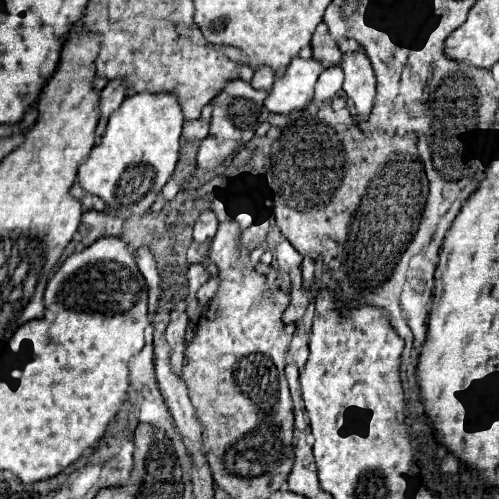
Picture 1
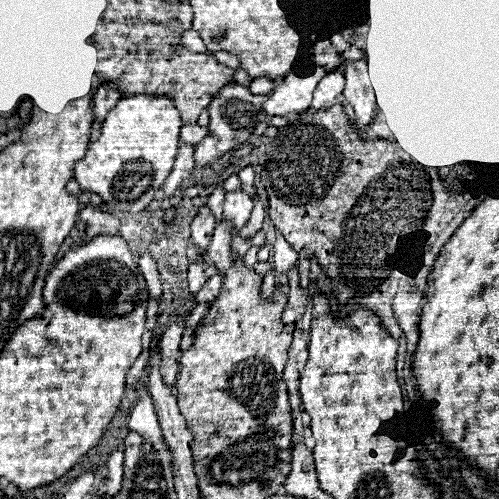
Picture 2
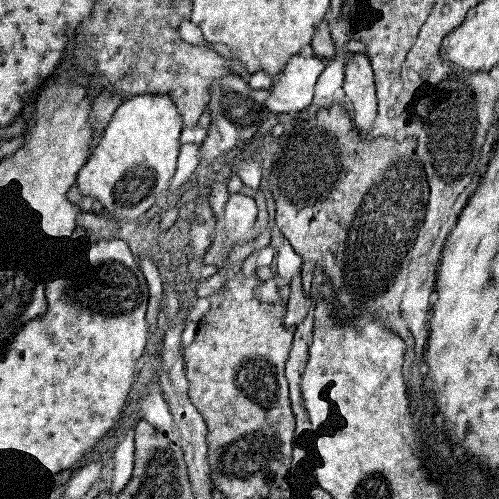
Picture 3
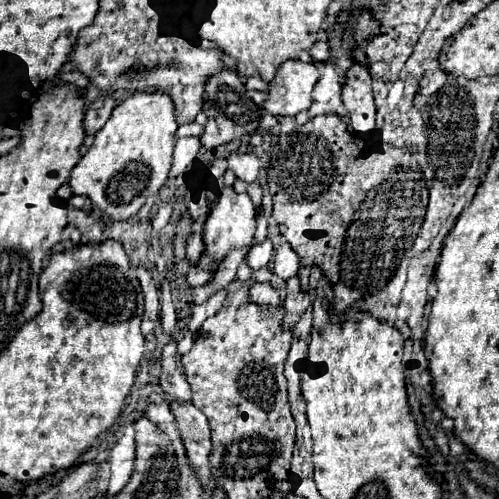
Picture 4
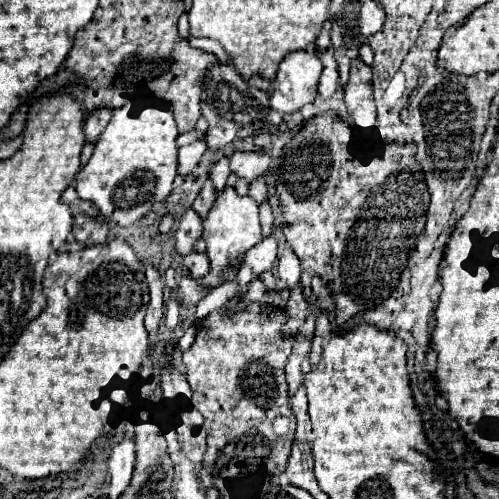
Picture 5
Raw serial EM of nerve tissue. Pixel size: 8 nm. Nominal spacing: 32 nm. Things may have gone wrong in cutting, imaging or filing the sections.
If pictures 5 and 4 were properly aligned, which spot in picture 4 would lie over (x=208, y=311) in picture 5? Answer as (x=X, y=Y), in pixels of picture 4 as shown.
(x=205, y=319)

